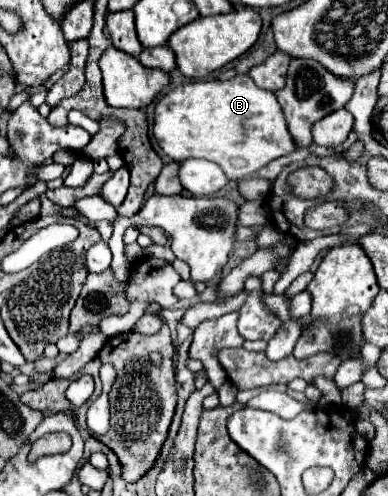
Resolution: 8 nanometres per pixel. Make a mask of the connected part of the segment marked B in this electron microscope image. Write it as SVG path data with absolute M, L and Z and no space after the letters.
M240 74L224 82L216 82L216 80L214 82L190 82L190 84L182 84L170 90L156 104L154 138L172 160L180 162L188 158L202 158L202 160L216 162L224 170L228 180L250 176L258 172L262 166L266 166L268 162L296 150L274 92L258 88L248 74Z

